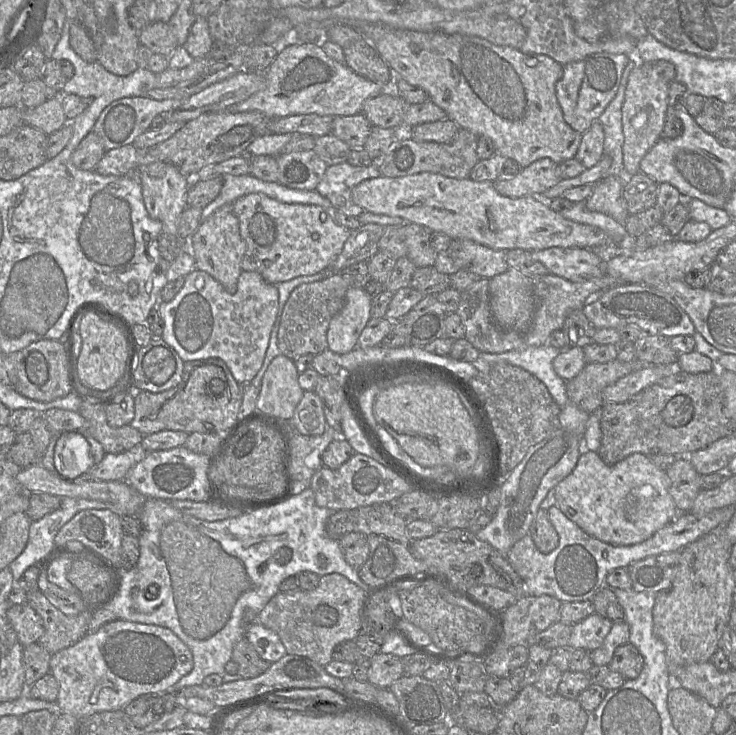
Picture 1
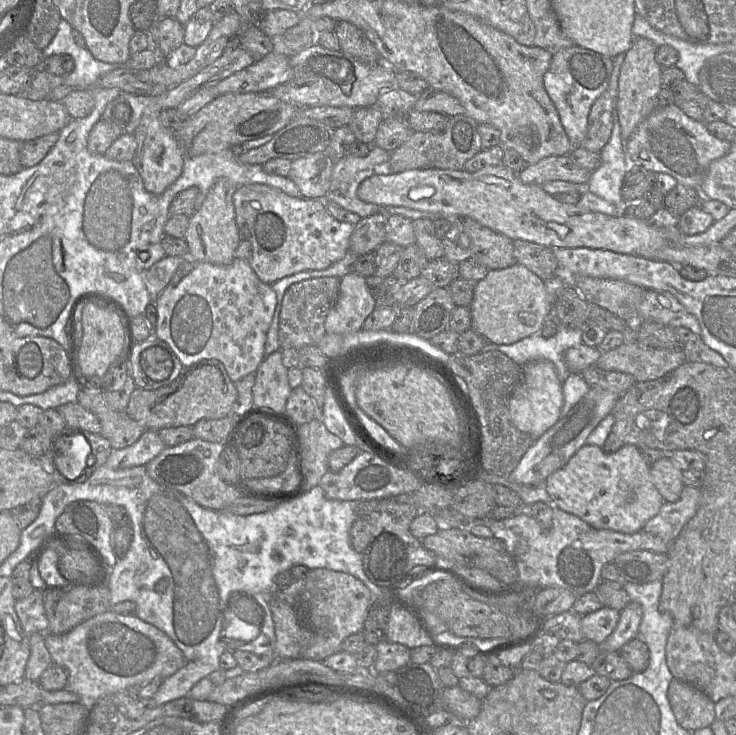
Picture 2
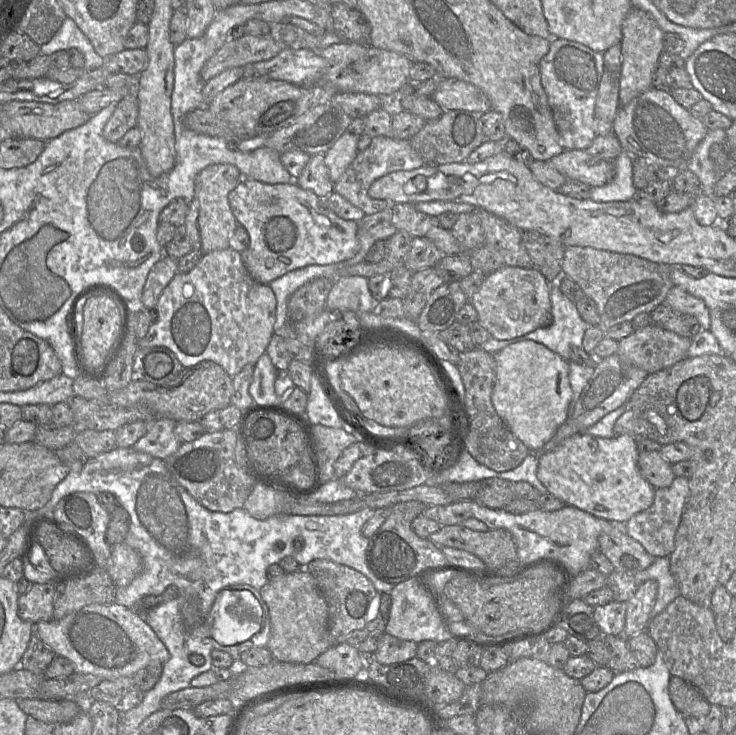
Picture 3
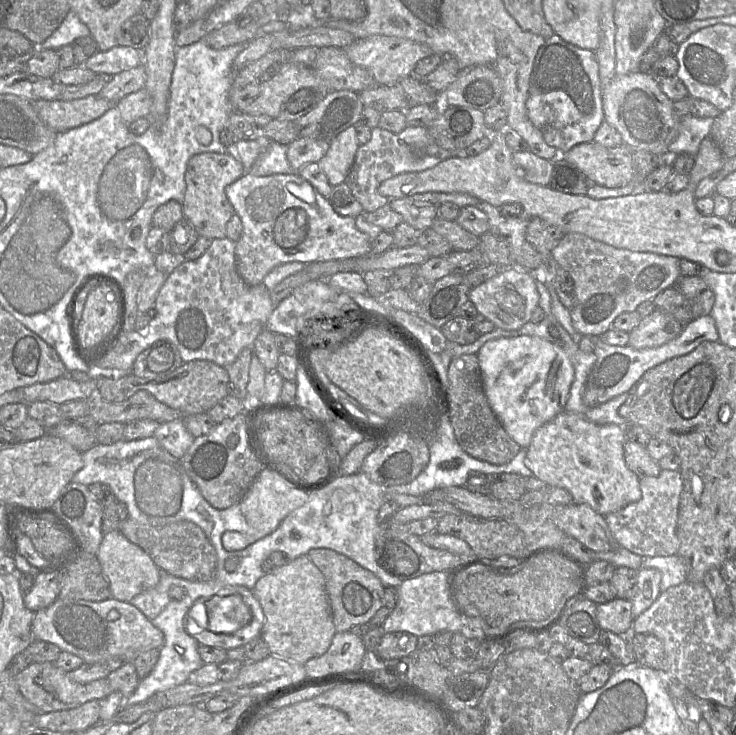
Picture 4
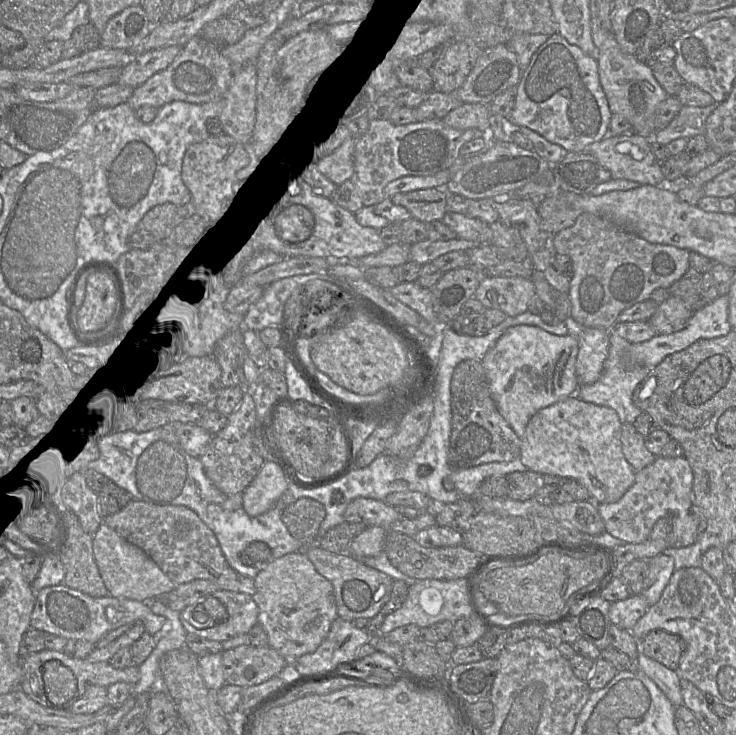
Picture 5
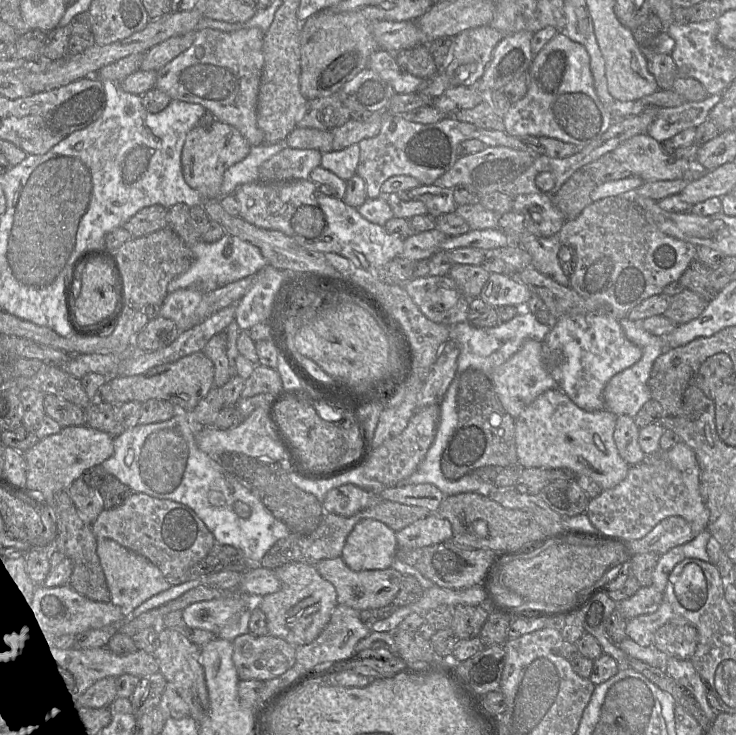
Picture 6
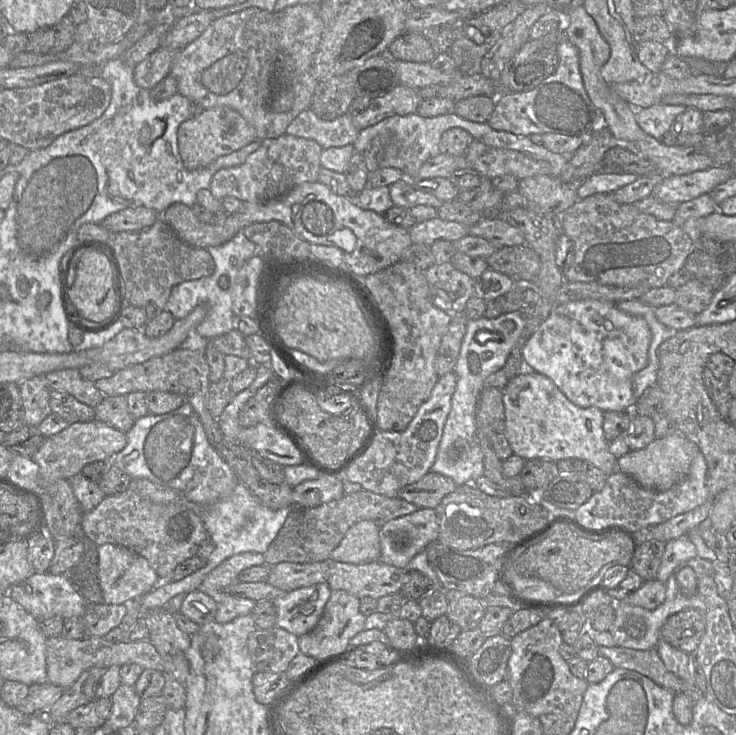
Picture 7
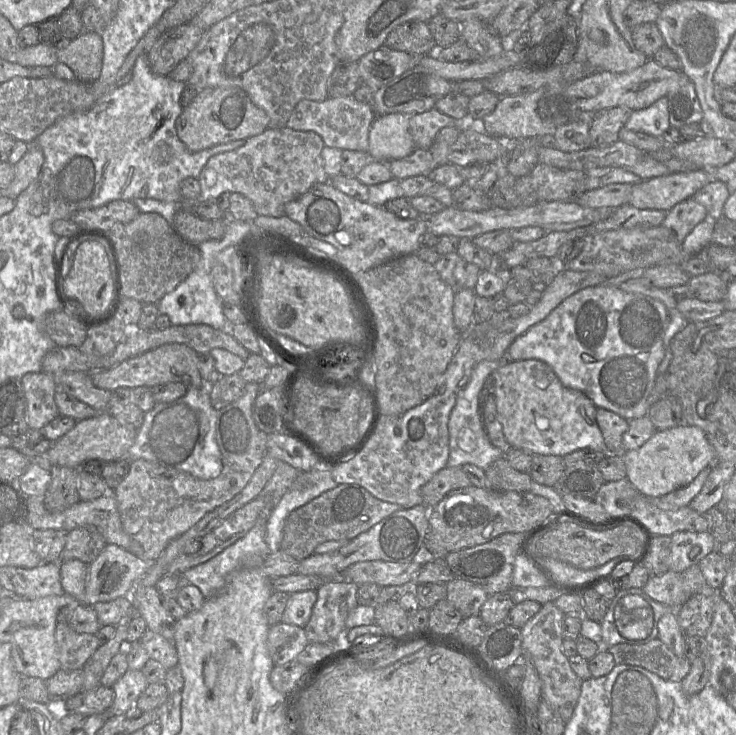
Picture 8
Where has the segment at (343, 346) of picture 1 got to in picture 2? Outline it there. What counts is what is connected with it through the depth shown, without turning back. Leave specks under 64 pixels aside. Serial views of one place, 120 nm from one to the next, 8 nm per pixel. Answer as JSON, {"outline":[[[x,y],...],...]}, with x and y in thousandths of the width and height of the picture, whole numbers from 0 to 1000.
{"outline":[[[474,370],[462,378],[459,405],[440,439],[443,453],[470,456],[489,450],[510,415],[497,380]]]}

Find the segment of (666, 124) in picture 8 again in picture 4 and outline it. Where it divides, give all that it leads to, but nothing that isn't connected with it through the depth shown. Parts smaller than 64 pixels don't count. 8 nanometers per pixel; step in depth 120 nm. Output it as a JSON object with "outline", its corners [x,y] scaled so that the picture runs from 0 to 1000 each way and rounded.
{"outline":[[[940,155],[924,162],[921,182],[909,197],[908,204],[918,210],[935,208],[946,211],[954,192],[965,185],[973,161],[948,161]]]}

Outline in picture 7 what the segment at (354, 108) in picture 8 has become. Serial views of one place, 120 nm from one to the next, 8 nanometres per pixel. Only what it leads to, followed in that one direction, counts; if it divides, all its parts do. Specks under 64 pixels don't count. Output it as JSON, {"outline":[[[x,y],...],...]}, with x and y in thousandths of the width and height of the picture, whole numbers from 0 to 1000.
{"outline":[[[420,147],[410,151],[389,174],[389,182],[421,189],[439,203],[481,196],[488,177],[480,170],[476,151],[454,163],[439,163]]]}

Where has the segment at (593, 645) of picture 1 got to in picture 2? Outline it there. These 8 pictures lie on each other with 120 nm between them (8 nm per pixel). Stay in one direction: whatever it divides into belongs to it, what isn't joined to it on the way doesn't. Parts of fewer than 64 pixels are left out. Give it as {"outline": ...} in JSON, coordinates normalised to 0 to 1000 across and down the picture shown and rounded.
{"outline":[[[825,824],[791,838],[791,860],[793,869],[811,876],[819,875],[836,857],[842,841],[842,833]]]}

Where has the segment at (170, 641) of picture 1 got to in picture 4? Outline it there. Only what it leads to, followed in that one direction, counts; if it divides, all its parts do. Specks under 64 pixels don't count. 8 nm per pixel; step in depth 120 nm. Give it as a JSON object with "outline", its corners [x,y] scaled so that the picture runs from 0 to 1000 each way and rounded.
{"outline":[[[154,812],[140,818],[79,814],[64,827],[46,834],[43,863],[49,869],[72,875],[84,886],[105,891],[114,902],[181,899],[189,890],[205,883],[217,883],[223,876],[223,861],[207,848],[207,844],[177,819]]]}

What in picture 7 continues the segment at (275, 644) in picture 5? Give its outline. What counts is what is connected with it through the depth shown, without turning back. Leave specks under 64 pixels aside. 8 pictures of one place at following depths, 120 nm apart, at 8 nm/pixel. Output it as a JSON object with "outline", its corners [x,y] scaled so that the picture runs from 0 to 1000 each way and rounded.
{"outline":[[[444,792],[385,807],[374,814],[375,852],[405,867],[424,857],[450,810]]]}

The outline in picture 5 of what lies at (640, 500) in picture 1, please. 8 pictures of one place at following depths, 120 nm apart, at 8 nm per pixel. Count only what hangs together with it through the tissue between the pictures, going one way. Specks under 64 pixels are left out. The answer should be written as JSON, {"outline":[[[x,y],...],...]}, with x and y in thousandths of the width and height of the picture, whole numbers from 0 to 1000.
{"outline":[[[779,537],[732,558],[721,567],[708,596],[705,622],[721,642],[783,653],[799,667],[802,680],[810,686],[834,684],[861,659],[865,642],[846,618],[844,584],[845,576],[833,556],[793,547]]]}

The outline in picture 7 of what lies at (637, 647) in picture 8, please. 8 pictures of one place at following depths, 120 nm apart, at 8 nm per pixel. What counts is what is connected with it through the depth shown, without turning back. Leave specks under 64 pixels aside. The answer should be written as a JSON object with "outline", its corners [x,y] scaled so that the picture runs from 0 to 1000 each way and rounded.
{"outline":[[[813,879],[813,891],[826,895],[834,909],[868,914],[916,943],[932,941],[942,955],[954,948],[944,932],[932,928],[905,909],[891,882],[867,884],[842,879]]]}

